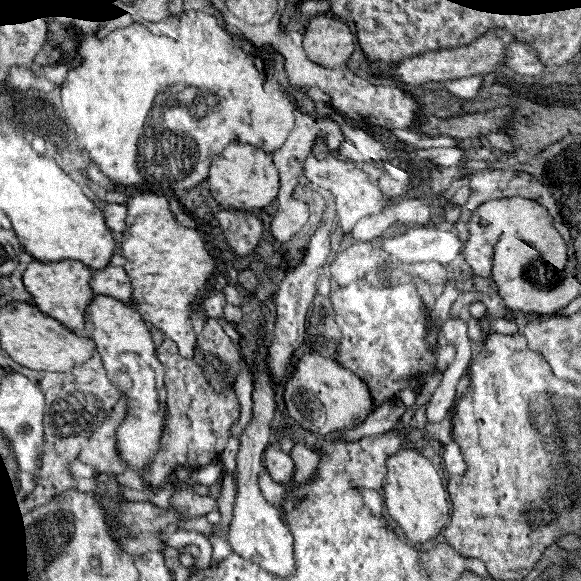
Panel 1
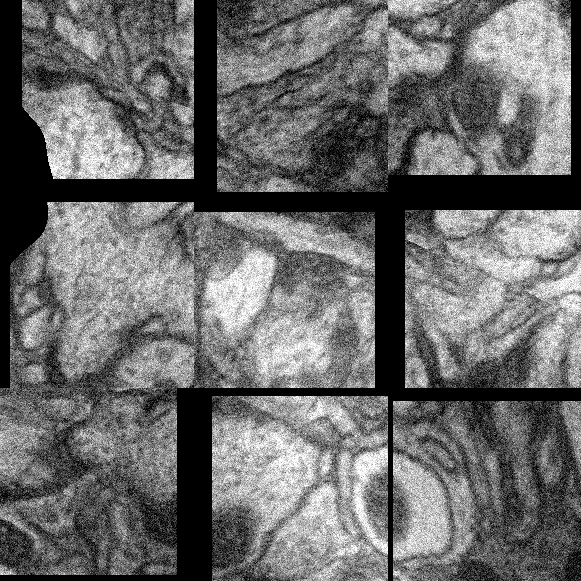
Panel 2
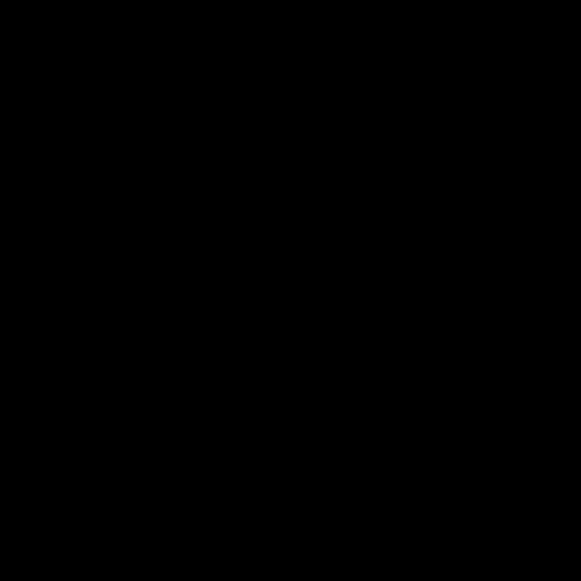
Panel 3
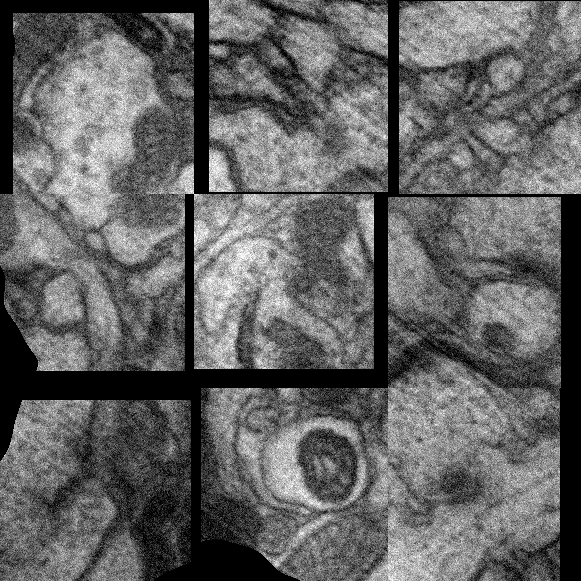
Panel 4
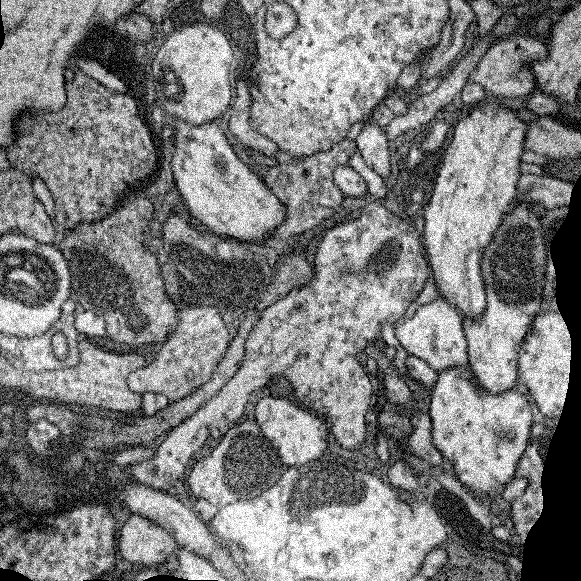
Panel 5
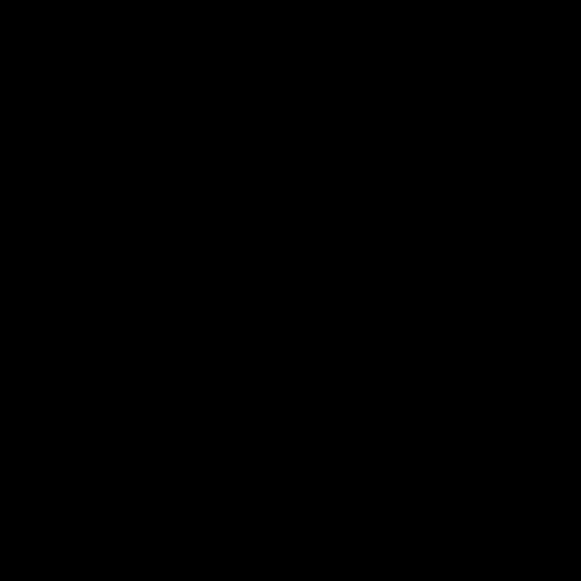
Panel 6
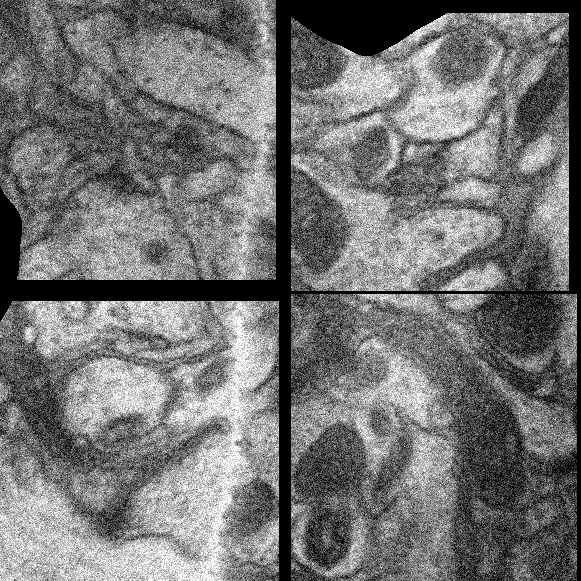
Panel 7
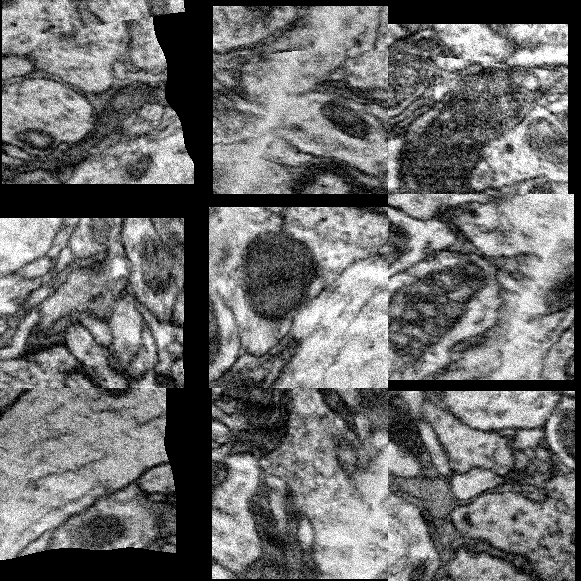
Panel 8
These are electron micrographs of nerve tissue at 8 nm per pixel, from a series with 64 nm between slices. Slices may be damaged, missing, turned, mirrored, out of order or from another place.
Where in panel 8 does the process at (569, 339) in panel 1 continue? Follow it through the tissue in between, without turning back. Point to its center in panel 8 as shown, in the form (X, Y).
(259, 337)

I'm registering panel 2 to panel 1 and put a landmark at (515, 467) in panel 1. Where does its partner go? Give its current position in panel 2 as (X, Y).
(161, 461)

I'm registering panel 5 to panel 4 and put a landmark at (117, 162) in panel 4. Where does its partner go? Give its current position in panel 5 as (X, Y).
(319, 521)

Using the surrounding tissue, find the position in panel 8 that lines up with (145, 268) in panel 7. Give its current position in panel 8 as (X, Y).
(15, 8)

